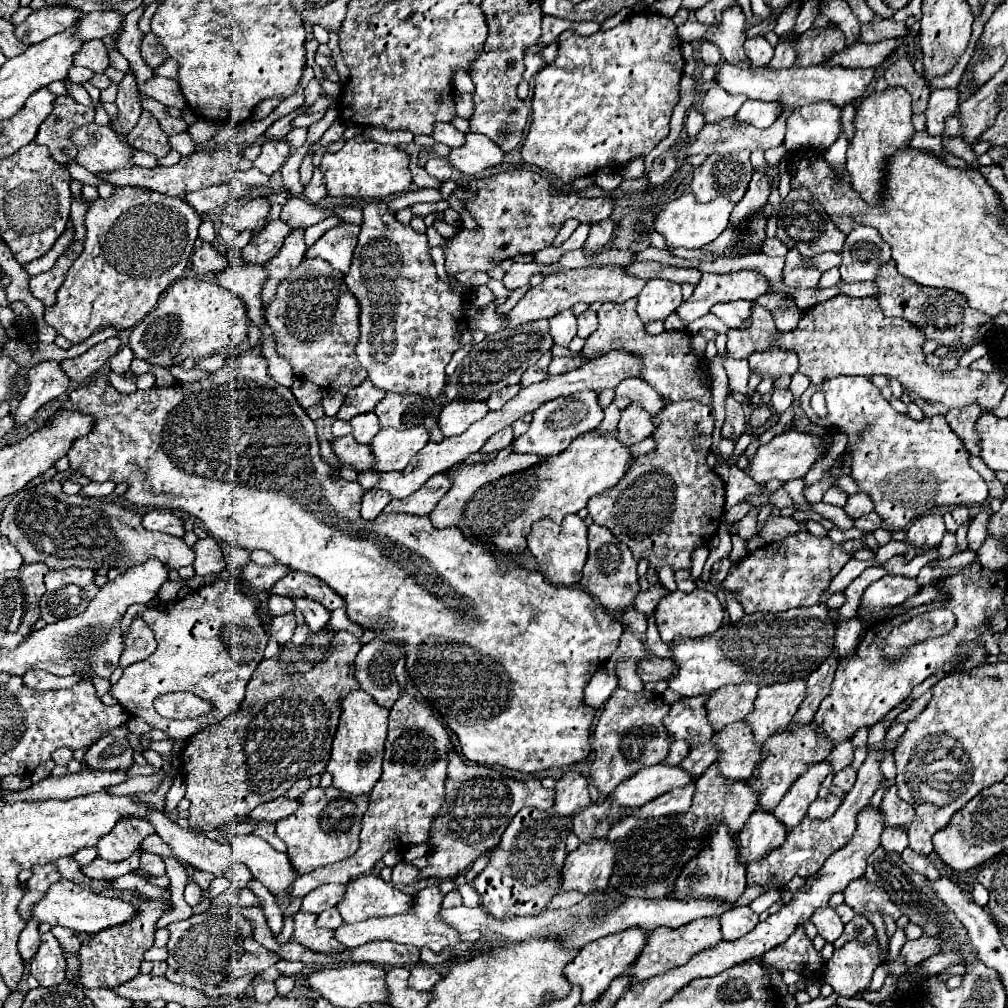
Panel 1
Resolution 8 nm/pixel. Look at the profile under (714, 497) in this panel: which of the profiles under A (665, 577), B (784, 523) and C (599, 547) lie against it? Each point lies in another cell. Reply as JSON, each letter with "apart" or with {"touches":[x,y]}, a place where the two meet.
{"A":{"touches":[667,565]},"B":"apart","C":{"touches":[618,539]}}

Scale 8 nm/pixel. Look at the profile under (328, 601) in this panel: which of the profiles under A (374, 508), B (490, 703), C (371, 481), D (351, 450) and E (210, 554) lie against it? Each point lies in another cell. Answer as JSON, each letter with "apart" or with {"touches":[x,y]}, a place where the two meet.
{"A":"apart","B":{"touches":[323,582]},"C":"apart","D":"apart","E":"apart"}

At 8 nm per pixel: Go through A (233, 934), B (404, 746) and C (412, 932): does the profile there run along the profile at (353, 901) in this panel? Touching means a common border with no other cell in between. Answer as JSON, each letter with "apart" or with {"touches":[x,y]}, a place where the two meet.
{"A":"apart","B":{"touches":[358,875]},"C":{"touches":[381,916]}}

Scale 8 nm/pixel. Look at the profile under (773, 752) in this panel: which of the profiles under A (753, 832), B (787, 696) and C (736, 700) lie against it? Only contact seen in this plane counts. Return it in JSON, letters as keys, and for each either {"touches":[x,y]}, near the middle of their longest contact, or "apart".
{"A":{"touches":[764,809]},"B":{"touches":[774,733]},"C":"apart"}

